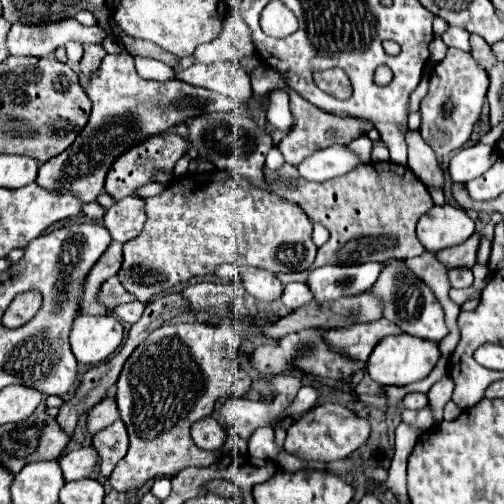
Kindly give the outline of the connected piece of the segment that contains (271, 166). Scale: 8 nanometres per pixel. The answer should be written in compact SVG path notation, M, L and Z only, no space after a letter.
M273 148L273 150L267 154L265 168L267 168L269 172L277 172L277 170L279 170L277 166L281 166L281 164L283 164L283 156L281 156L281 152L279 152L277 148Z

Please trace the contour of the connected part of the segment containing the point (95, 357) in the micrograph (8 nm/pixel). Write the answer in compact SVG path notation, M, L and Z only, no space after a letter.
M79 314L73 322L69 340L77 362L95 366L107 360L119 348L123 340L123 326L113 314Z

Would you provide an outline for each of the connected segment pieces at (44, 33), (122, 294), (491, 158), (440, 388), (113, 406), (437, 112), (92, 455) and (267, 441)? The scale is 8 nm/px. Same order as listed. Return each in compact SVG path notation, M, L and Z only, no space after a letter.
M63 20L59 24L41 24L41 26L25 26L13 24L7 36L7 46L13 56L49 56L59 46L67 42L79 44L101 44L106 35L98 25L86 27L77 20Z
M111 276L109 280L105 280L99 288L99 294L97 294L97 302L103 304L109 312L119 306L119 304L125 304L125 302L133 302L133 296L121 286L119 278L117 276Z
M475 144L471 148L463 148L451 158L449 176L451 176L453 182L467 184L469 180L473 180L473 178L481 176L483 172L487 172L493 166L495 160L497 160L495 146Z
M445 374L445 376L427 392L429 404L431 404L431 408L433 408L433 418L435 418L435 422L441 422L441 420L443 420L443 406L451 400L453 388L455 388L453 380Z
M113 394L105 396L99 404L95 404L89 410L89 418L87 418L87 428L91 434L99 432L101 428L105 428L107 424L113 424L119 418L119 410L117 410L117 400Z
M449 48L445 60L441 60L429 82L429 92L421 100L421 136L433 148L437 156L447 156L453 150L459 150L471 136L473 124L481 114L481 106L487 94L487 72L479 68L471 54Z
M83 446L83 448L71 450L69 454L61 456L59 464L61 464L65 480L71 482L71 480L89 478L95 464L97 464L97 458L99 458L99 454L97 454L97 450L93 446Z
M271 426L259 428L249 442L249 454L257 456L257 458L275 460L275 456L279 456L281 452L283 452L283 448L275 444L275 432Z

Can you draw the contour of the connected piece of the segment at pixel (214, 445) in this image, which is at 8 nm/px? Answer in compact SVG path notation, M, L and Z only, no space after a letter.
M203 418L191 426L191 438L203 450L219 450L225 444L227 432L215 418Z

